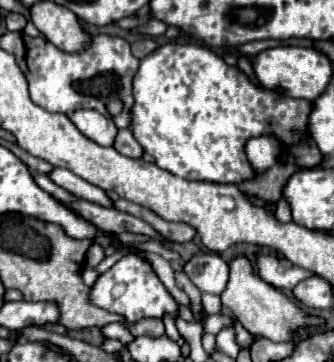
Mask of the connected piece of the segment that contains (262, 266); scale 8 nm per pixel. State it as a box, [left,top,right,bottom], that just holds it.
[258,255,312,291]

